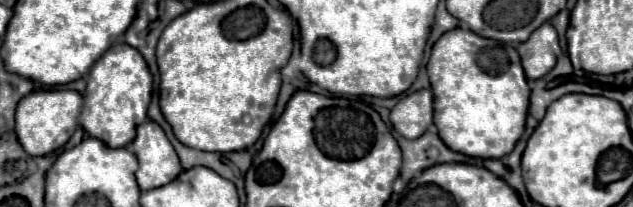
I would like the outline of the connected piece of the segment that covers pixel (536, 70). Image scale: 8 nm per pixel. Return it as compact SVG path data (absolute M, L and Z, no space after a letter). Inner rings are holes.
M549 22L539 26L539 30L531 34L531 38L527 38L517 46L523 70L529 80L543 78L555 66L557 60L555 48L557 48L557 32Z

